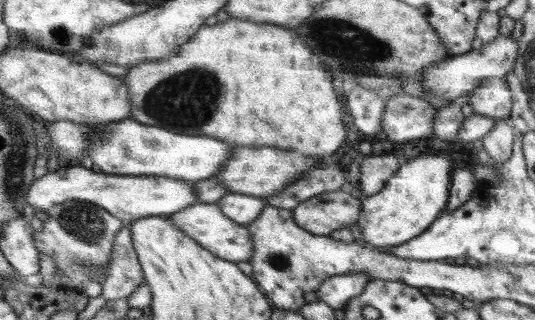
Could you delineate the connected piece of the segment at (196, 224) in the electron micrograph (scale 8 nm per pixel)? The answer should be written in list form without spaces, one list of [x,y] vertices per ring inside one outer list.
[[[200,202],[192,204],[190,208],[183,209],[182,212],[168,216],[172,221],[175,221],[180,229],[195,238],[200,245],[222,258],[227,258],[228,261],[248,262],[254,257],[254,242],[248,226],[232,221],[216,204]]]

